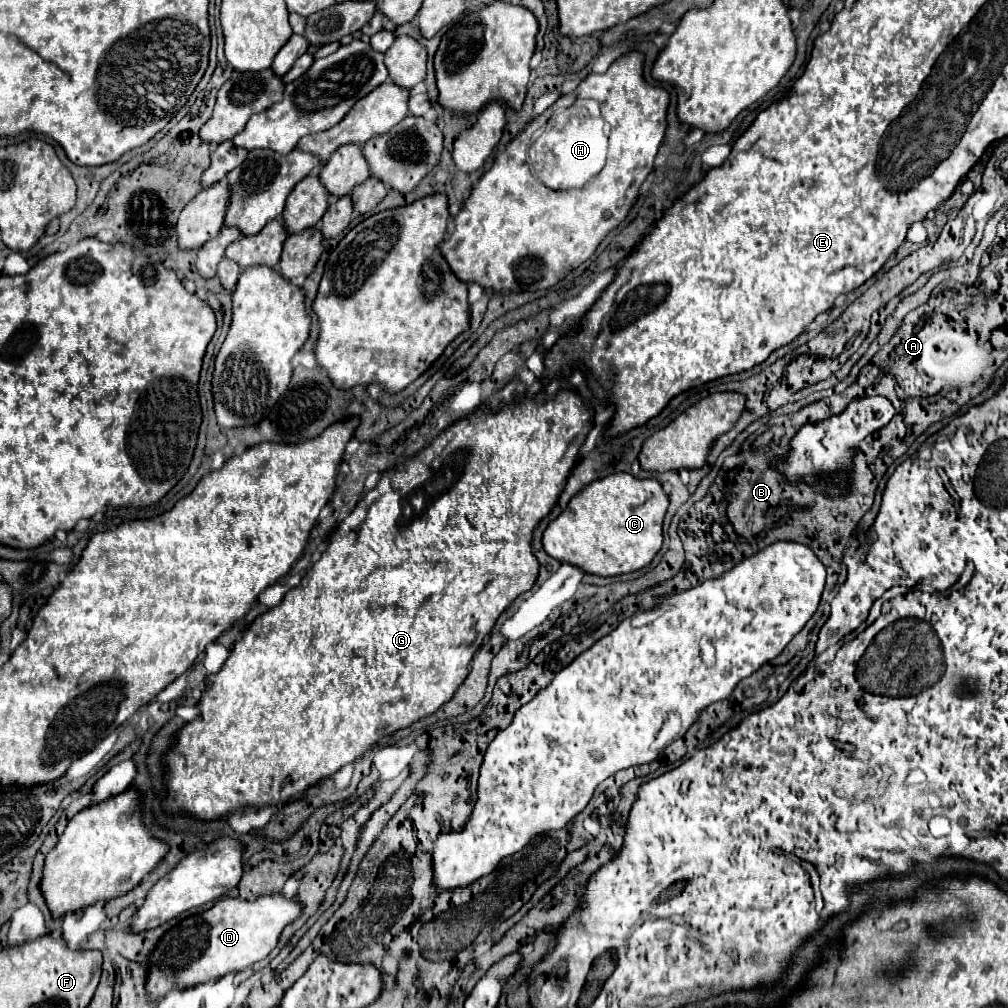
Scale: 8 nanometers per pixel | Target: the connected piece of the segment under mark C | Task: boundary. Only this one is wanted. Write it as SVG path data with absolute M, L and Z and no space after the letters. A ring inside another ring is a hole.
M626 472L610 474L588 484L566 510L544 530L544 550L588 574L618 576L636 572L652 562L662 548L662 520L668 510L668 494L654 478L634 478Z

